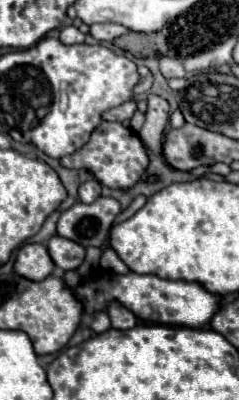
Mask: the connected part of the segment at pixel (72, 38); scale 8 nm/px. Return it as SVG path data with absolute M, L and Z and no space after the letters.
M69 26L69 28L63 28L63 30L61 30L59 40L61 40L63 44L83 44L85 42L85 34L79 32L75 26Z

